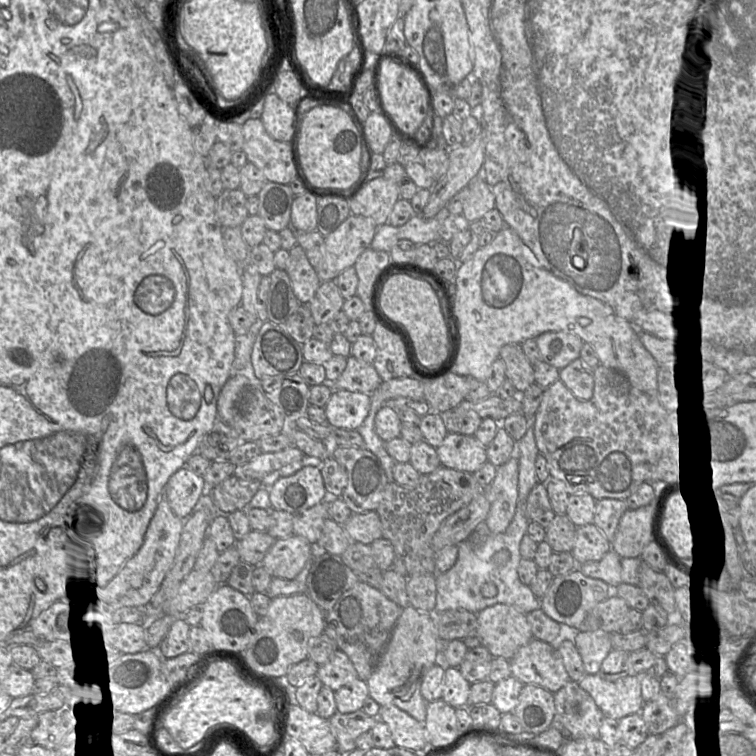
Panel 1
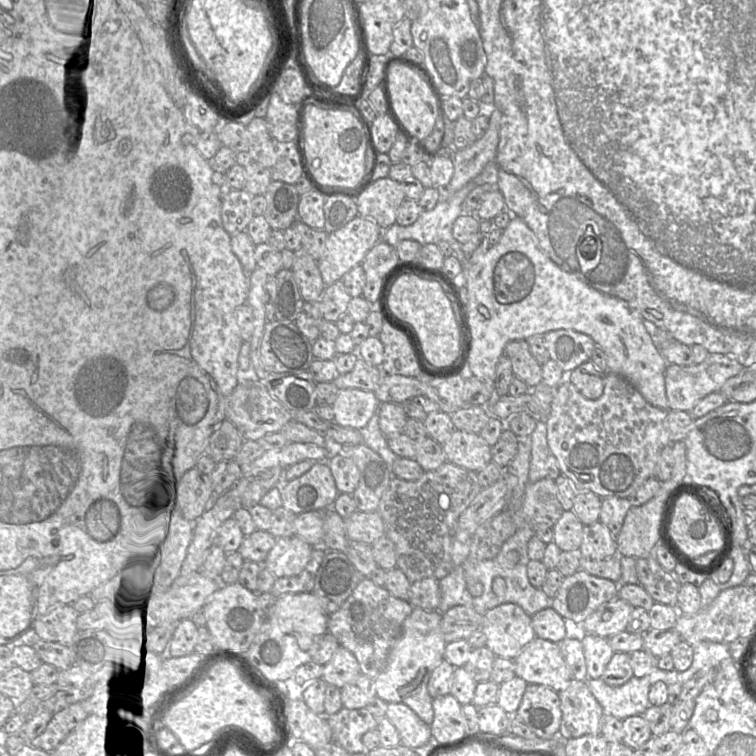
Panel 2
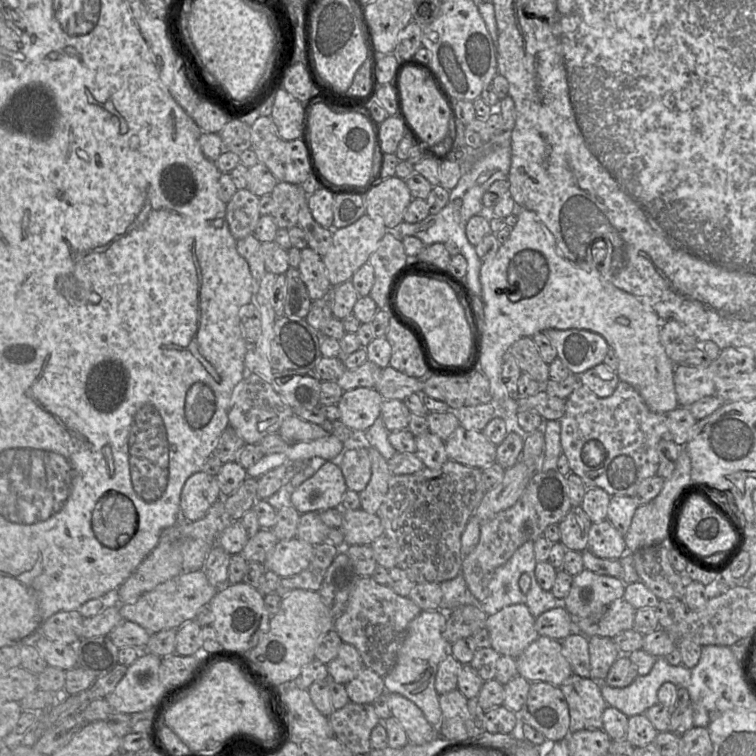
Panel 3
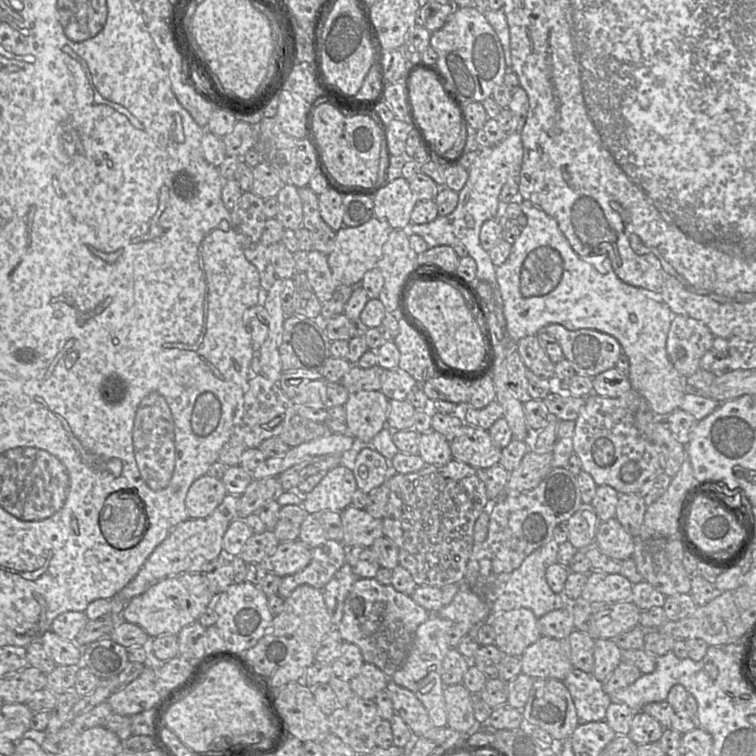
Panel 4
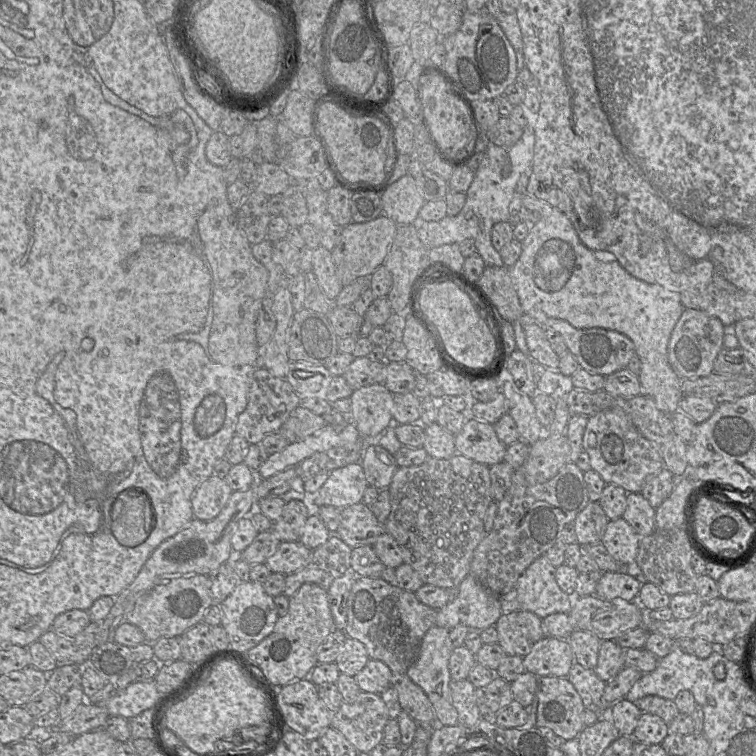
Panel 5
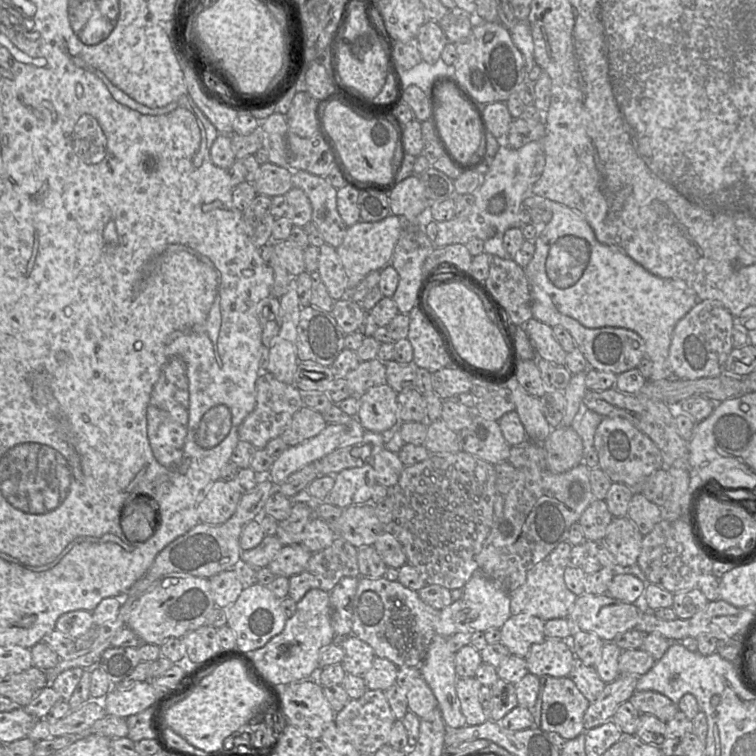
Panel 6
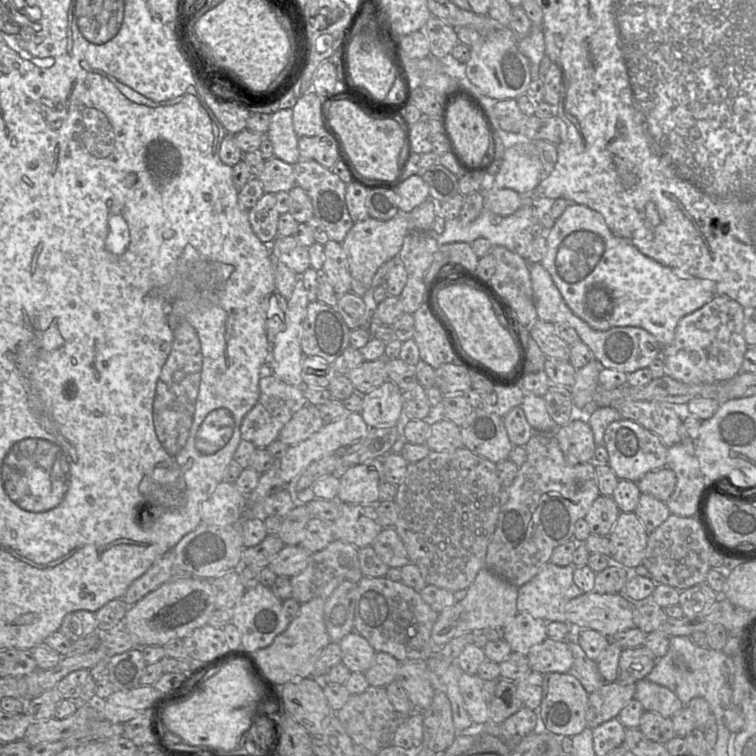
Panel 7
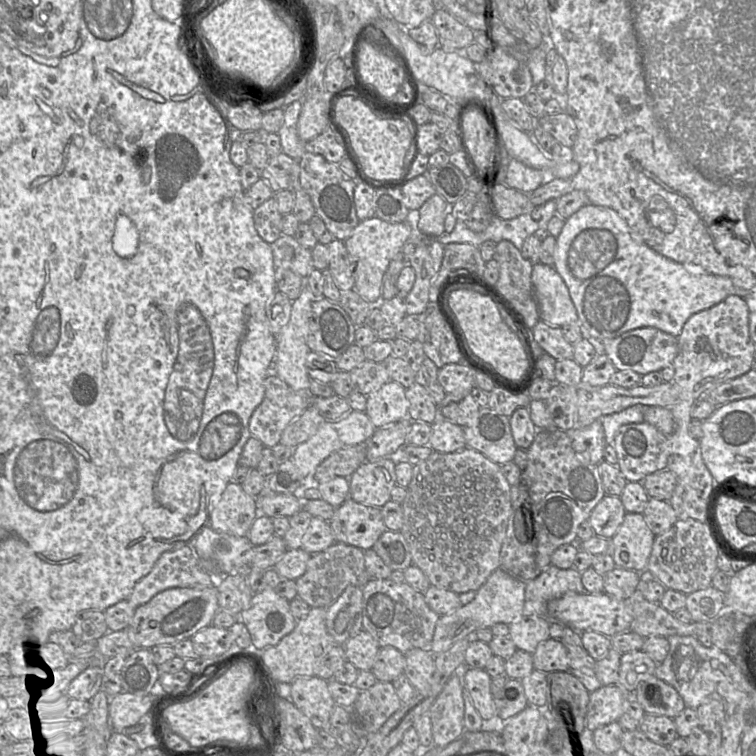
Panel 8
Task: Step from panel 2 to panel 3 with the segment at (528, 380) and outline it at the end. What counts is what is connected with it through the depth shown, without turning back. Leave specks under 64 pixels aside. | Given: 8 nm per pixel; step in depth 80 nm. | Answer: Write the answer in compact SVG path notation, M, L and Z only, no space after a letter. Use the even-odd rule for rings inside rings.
M531 337L517 340L509 352L515 357L523 373L529 374L540 383L546 383L549 378L549 364L544 362L539 350Z

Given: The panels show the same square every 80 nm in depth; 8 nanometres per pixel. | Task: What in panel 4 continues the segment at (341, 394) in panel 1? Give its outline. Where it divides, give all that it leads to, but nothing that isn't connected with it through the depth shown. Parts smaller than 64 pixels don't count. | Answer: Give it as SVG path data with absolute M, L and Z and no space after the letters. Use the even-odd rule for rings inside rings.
M380 390L350 393L344 404L348 434L370 442L387 425L389 399Z

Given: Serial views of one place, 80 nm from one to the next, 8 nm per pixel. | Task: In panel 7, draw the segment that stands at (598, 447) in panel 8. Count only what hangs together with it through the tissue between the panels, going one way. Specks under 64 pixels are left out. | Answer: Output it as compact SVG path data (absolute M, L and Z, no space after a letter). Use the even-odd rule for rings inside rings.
M571 420L558 427L554 434L568 464L576 465L592 460L597 445L588 422Z

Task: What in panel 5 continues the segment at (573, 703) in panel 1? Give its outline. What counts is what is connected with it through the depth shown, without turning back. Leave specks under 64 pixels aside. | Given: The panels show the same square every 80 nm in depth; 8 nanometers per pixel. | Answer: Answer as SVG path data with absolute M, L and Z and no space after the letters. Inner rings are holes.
M574 663L567 677L580 695L583 705L592 712L603 712L608 717L608 710L602 709L602 695L606 682L601 680L594 669L587 669Z

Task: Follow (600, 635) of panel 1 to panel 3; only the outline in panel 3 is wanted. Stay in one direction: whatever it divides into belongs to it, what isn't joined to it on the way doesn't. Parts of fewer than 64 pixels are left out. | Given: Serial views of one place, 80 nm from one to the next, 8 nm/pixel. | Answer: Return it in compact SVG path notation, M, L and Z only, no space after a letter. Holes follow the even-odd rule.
M600 636L588 637L591 677L604 682L611 666L622 654L613 639Z

